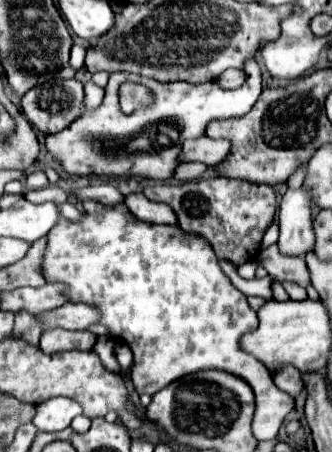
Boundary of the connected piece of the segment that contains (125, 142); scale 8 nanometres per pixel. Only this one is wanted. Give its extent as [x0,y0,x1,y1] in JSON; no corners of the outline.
[46,59,262,179]

